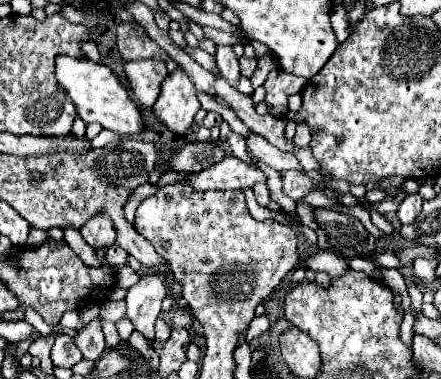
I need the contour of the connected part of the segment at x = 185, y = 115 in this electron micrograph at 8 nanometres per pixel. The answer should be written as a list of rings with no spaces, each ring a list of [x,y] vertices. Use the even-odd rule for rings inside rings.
[[[184,69],[172,71],[160,85],[160,95],[154,103],[156,117],[176,135],[182,135],[194,121],[200,109],[196,87]]]

